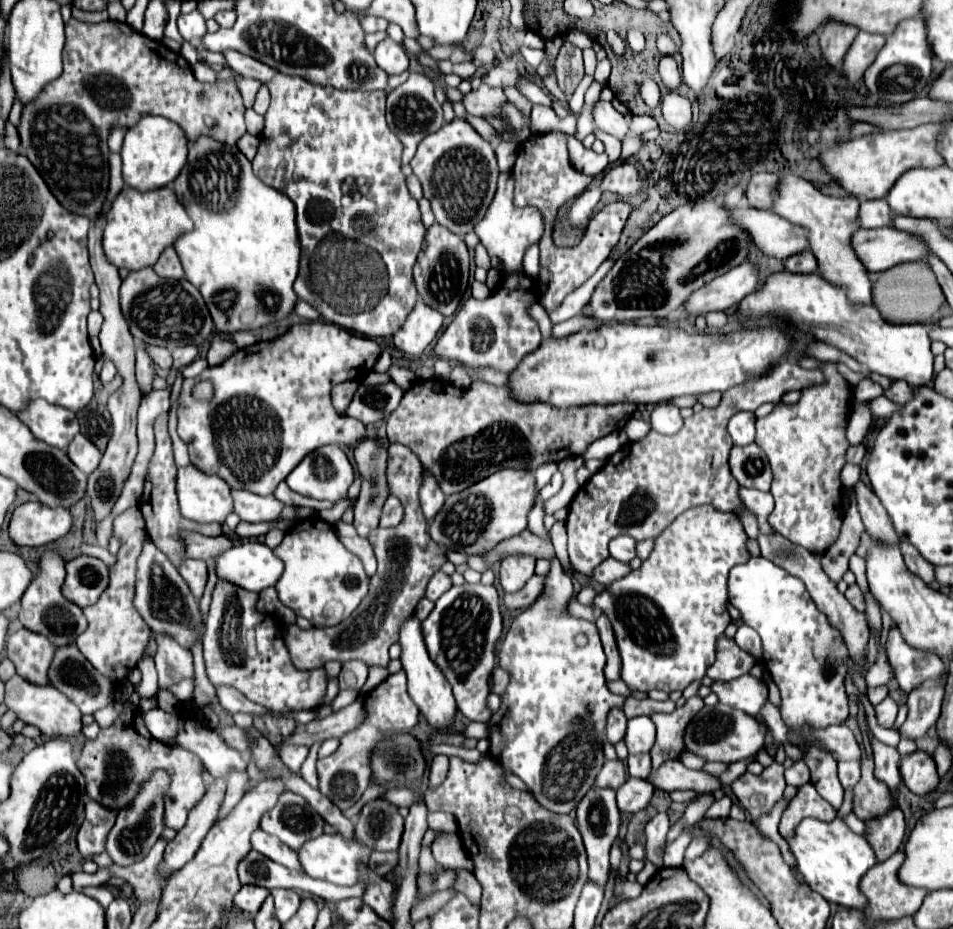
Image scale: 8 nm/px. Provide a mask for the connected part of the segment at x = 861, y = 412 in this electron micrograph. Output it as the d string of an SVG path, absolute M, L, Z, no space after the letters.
M857 402L853 406L853 412L847 424L847 440L851 444L861 444L871 424L873 424L873 412L871 412L869 402Z

